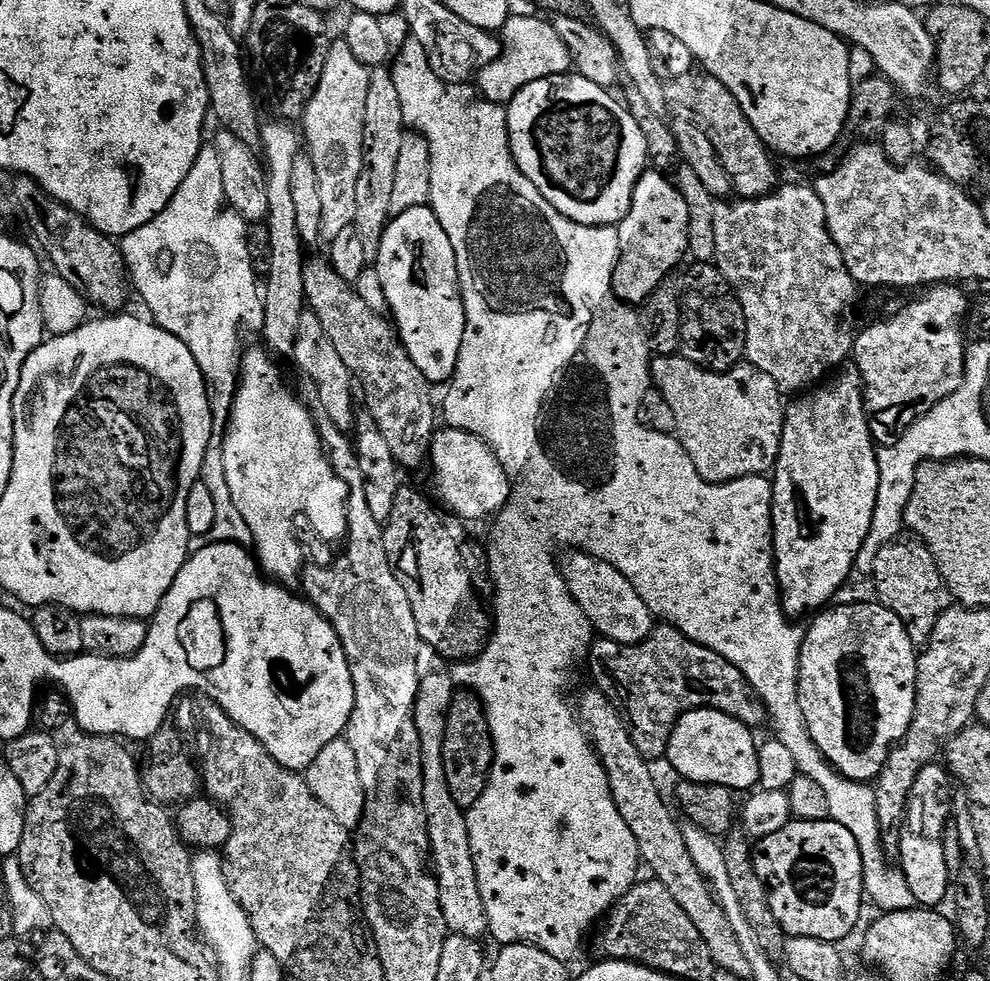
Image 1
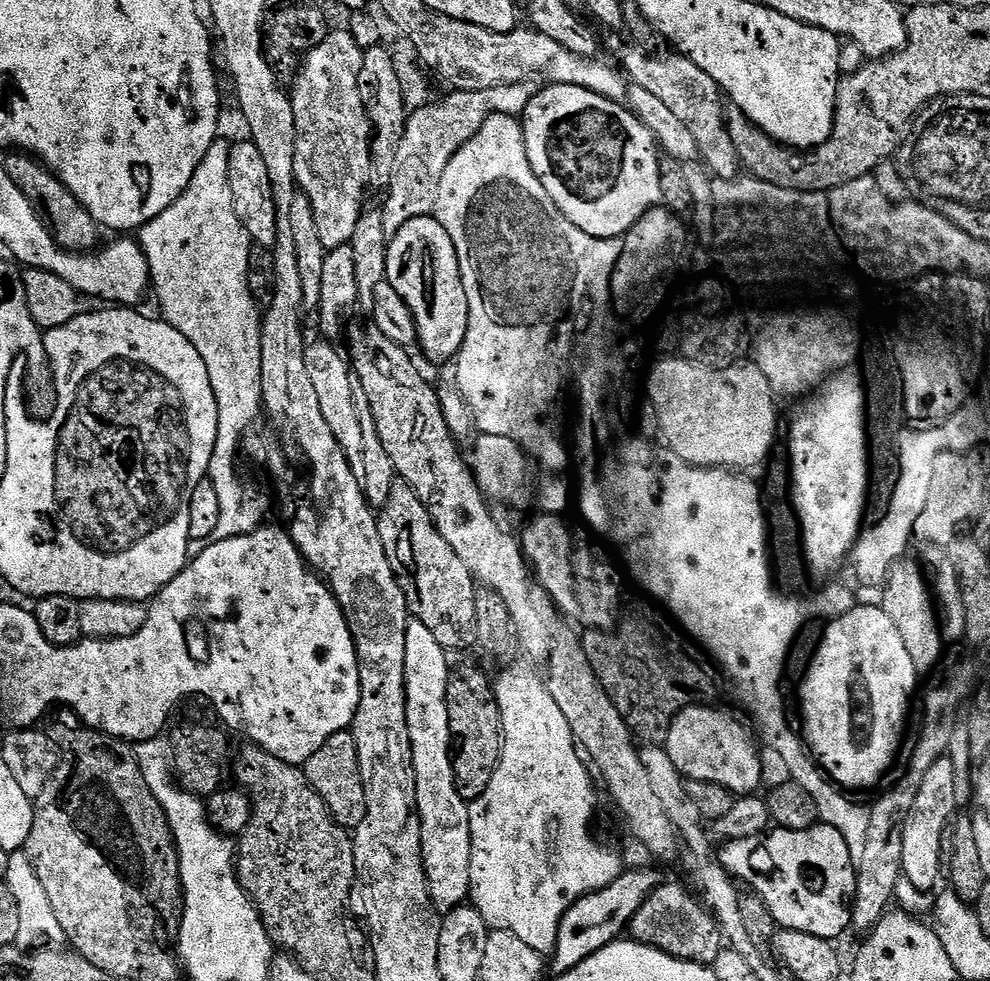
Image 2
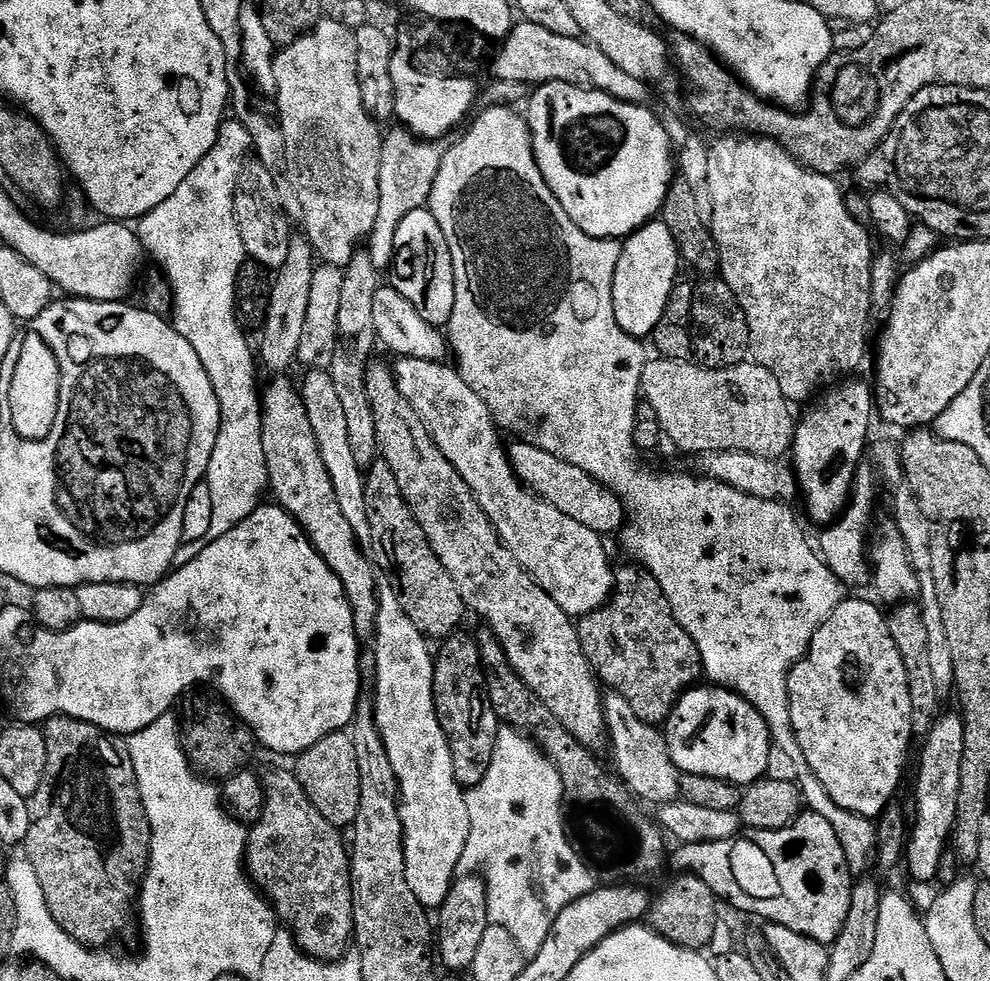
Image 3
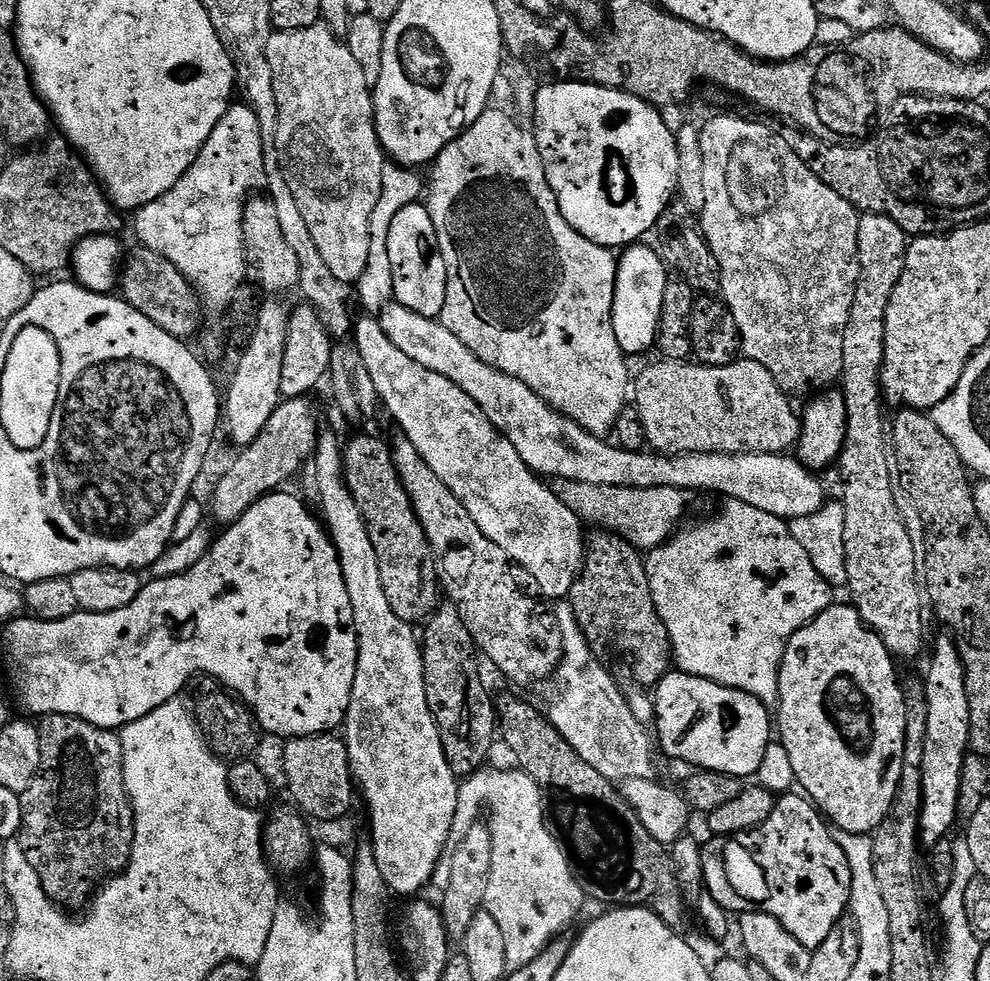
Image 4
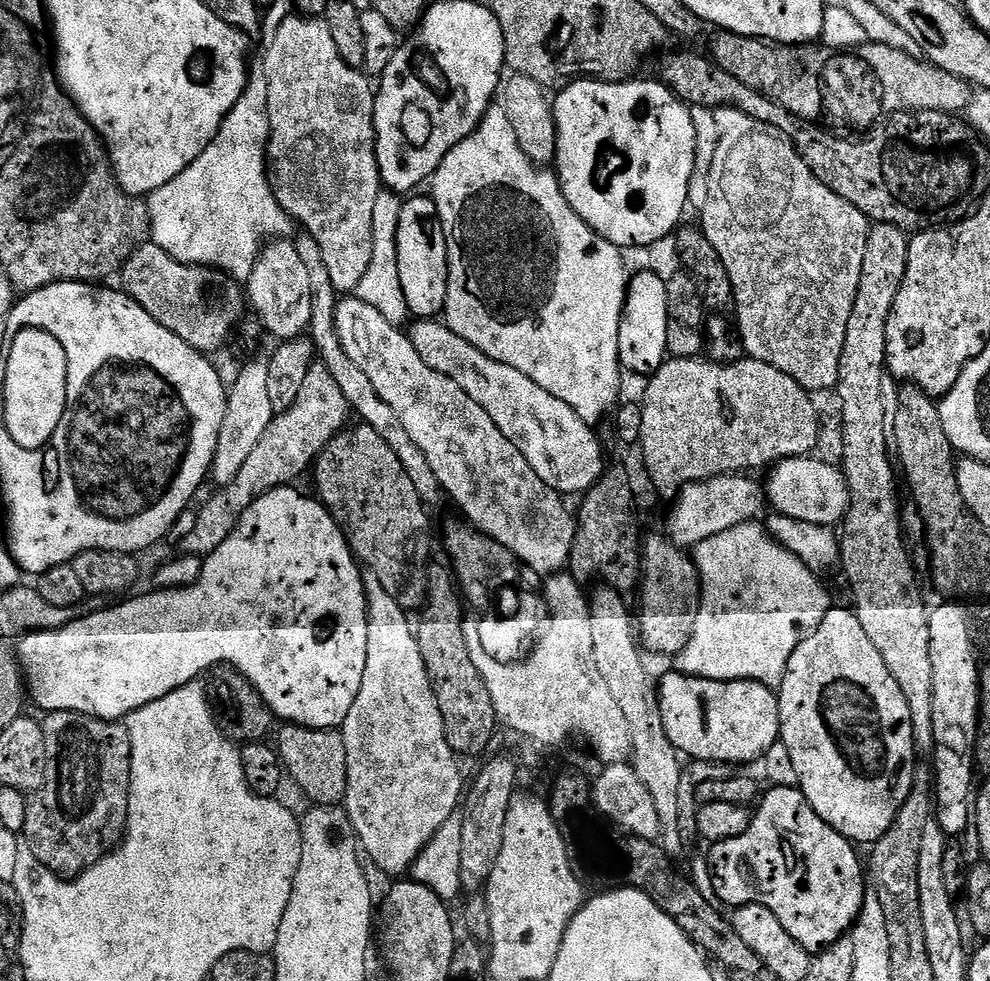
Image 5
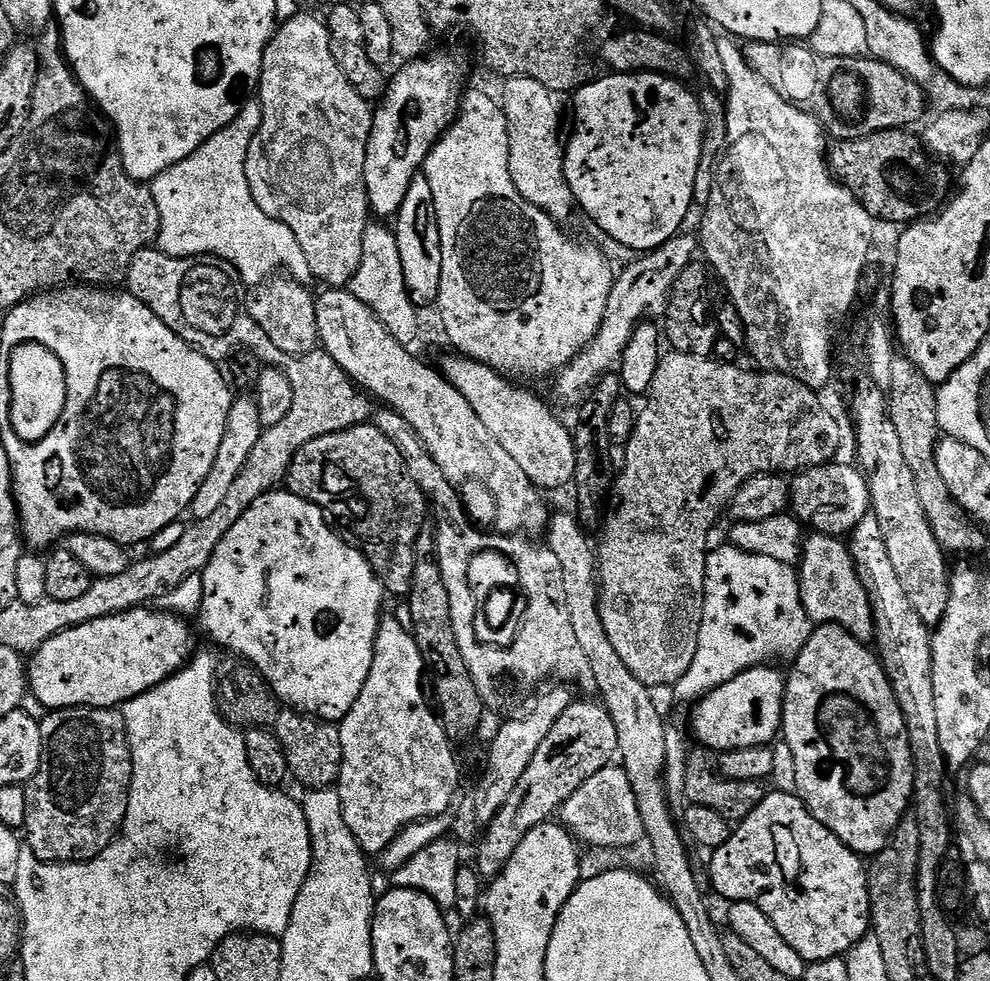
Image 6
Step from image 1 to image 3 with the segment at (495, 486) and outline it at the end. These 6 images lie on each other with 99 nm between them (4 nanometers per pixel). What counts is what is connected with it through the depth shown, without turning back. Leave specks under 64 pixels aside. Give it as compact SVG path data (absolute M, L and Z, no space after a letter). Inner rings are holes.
M516 442L513 448L507 449L507 454L514 474L520 479L521 484L535 492L539 499L546 501L550 506L562 510L566 518L574 518L574 522L582 522L582 526L601 534L616 534L623 529L626 523L623 500L615 496L605 484L600 484L593 476L586 474L586 470L570 466L570 462L554 454L546 454L546 450L533 444Z

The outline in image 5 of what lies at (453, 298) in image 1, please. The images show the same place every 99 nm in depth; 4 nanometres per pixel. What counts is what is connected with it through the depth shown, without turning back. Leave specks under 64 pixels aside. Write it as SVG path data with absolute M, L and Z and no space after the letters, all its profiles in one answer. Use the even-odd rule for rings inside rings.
M413 195L401 206L397 230L397 268L408 311L416 318L436 318L443 313L448 293L446 238L431 195Z

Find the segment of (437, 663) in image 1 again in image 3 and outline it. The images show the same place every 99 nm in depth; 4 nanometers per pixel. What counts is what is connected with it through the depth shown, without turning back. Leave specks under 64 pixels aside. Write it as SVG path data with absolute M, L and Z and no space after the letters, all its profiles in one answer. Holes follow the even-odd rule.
M384 586L378 592L380 609L376 619L376 696L374 695L374 715L376 728L384 743L390 766L396 775L396 787L400 805L400 821L404 831L404 865L406 882L426 910L439 910L450 894L452 881L457 879L462 850L466 850L466 838L470 838L470 814L464 801L466 792L454 778L454 762L450 758L450 746L436 713L436 703L432 693L432 669L434 656L428 653L429 641L406 618L399 599L391 587Z

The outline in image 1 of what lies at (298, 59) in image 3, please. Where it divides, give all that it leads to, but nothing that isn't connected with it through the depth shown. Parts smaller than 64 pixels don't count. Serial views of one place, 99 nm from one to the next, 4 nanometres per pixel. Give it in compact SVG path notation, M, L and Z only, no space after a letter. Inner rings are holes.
M345 39L328 49L322 78L302 117L302 140L318 174L318 198L322 198L320 240L330 242L356 223L358 174L364 157L364 119L370 69L354 58Z

